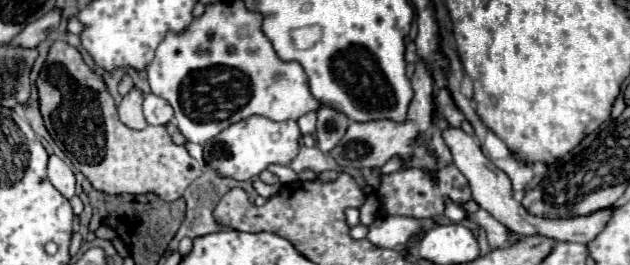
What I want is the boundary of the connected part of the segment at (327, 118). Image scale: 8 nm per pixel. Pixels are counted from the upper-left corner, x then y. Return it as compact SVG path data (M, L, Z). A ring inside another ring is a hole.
M330 107L318 109L318 125L316 125L316 143L324 153L330 153L340 139L344 137L344 131L348 129L350 119Z

